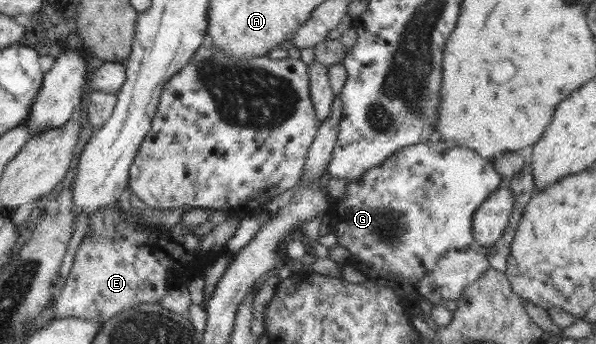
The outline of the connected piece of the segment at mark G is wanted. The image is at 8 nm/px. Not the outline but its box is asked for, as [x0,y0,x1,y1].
[325,139,505,311]

